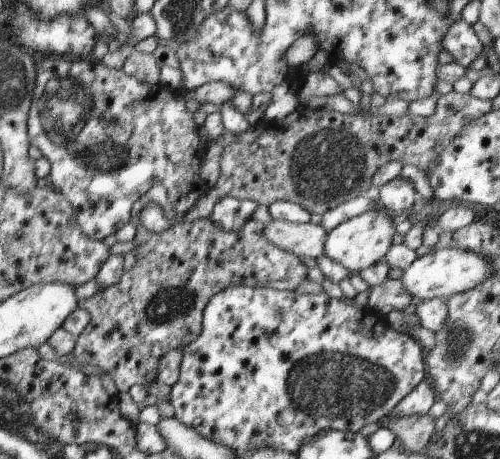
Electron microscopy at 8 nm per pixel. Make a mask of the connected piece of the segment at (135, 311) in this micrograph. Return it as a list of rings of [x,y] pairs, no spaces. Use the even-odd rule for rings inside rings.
[[[252,219],[246,220],[243,226],[236,231],[221,230],[214,224],[209,224],[207,220],[205,220],[205,226],[203,226],[203,222],[201,222],[201,224],[195,224],[195,222],[193,222],[193,224],[189,224],[189,226],[185,222],[177,222],[176,224],[171,224],[167,230],[157,232],[157,234],[145,232],[139,224],[137,224],[137,228],[139,228],[139,230],[137,230],[137,236],[133,238],[135,242],[139,242],[139,246],[135,245],[135,248],[133,248],[135,264],[133,264],[129,270],[122,271],[121,278],[119,278],[117,284],[113,284],[113,286],[109,286],[109,288],[102,288],[90,297],[78,300],[77,306],[89,314],[89,322],[87,326],[81,330],[81,334],[78,334],[77,338],[74,339],[74,347],[71,352],[76,362],[95,366],[99,368],[99,370],[109,374],[119,393],[127,392],[130,386],[147,386],[147,384],[151,384],[151,382],[155,381],[157,362],[161,360],[161,356],[163,356],[165,352],[169,352],[169,350],[182,349],[185,345],[188,345],[197,338],[197,335],[201,332],[204,306],[210,301],[210,298],[220,290],[231,286],[243,285],[273,287],[275,289],[293,291],[300,282],[305,280],[308,271],[308,268],[305,267],[294,254],[285,252],[278,246],[271,244],[268,240],[265,240],[265,236],[263,235],[265,224],[260,221],[253,221]],[[195,226],[201,226],[199,236],[195,234]]]

